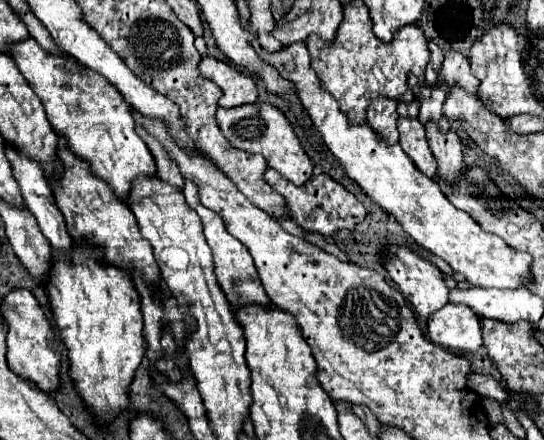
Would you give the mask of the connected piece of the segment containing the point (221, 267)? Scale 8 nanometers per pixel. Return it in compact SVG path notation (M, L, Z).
M186 180L186 186L184 186L184 196L186 196L186 202L192 210L198 212L198 216L202 218L202 224L204 224L204 236L208 240L208 246L212 248L212 256L214 256L214 264L216 264L216 278L218 278L218 284L220 288L224 290L228 302L232 304L232 312L236 314L240 308L246 308L246 306L252 306L252 304L258 304L258 306L264 306L264 308L270 308L272 302L266 294L266 290L262 288L262 282L258 278L258 270L254 266L254 260L250 256L250 252L246 250L244 244L240 244L240 240L236 240L234 236L228 234L222 218L212 212L212 210L206 210L206 206L202 206L200 198L198 198L198 190L192 182Z

